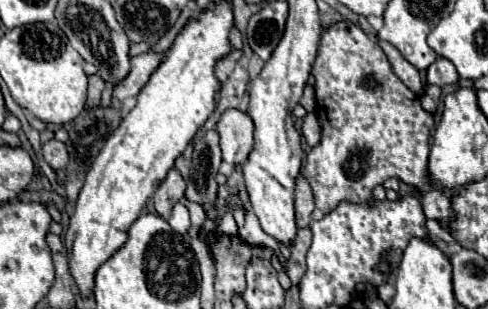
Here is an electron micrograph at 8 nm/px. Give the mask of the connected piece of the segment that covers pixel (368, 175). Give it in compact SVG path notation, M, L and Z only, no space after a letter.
M335 22L323 30L319 40L317 58L313 62L311 74L315 78L315 98L317 98L317 116L323 128L323 136L319 144L309 152L307 166L303 174L307 176L313 196L315 210L313 220L321 220L325 214L335 210L341 202L351 204L369 204L373 206L373 188L383 184L387 178L397 178L405 184L417 188L421 196L421 206L427 218L445 220L447 224L453 220L453 210L449 206L449 198L443 190L435 188L431 182L427 164L429 164L429 138L433 128L433 114L421 108L419 96L413 94L393 72L391 62L381 50L379 42L369 38L357 24L353 22Z

